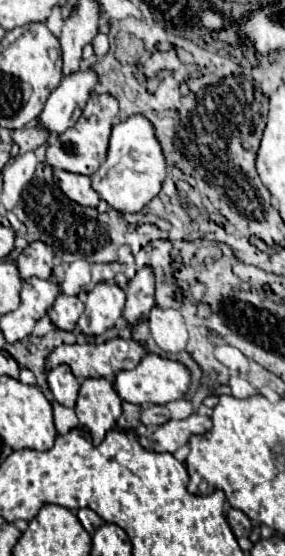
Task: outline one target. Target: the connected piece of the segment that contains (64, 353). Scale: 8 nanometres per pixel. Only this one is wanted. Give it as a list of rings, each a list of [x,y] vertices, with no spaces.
[[[115,337],[115,339],[109,339],[101,345],[93,345],[93,343],[73,343],[73,345],[61,345],[57,347],[51,357],[47,357],[47,369],[55,367],[55,365],[61,365],[61,363],[67,363],[71,367],[71,371],[75,373],[75,377],[79,379],[87,379],[87,377],[115,377],[119,371],[125,371],[125,369],[135,369],[139,365],[139,361],[147,355],[147,345],[141,343],[141,341],[135,341],[135,339],[121,339],[121,337]]]

